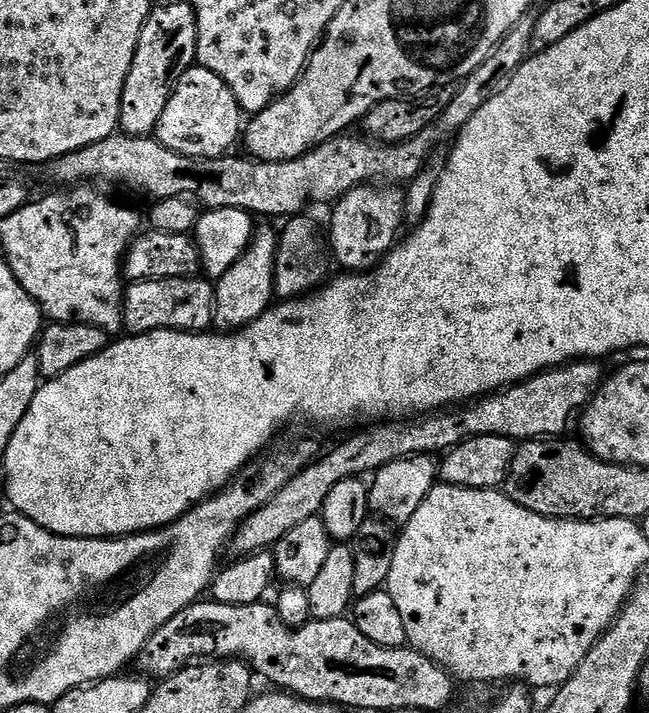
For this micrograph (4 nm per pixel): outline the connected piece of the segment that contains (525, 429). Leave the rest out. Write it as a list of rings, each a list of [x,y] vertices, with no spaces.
[[[592,358],[574,360],[571,364],[548,368],[529,380],[520,380],[459,406],[416,414],[411,418],[396,418],[391,422],[373,423],[376,424],[373,428],[354,433],[345,444],[330,449],[325,456],[324,453],[317,455],[297,476],[290,478],[290,482],[286,482],[274,498],[251,512],[232,536],[231,555],[239,558],[275,549],[279,540],[286,538],[294,526],[323,513],[326,494],[330,494],[338,482],[375,474],[379,468],[395,460],[407,456],[443,454],[475,436],[505,436],[514,442],[563,437],[567,433],[564,431],[571,424],[573,427],[574,421],[587,408],[588,401],[595,396],[596,389],[602,383],[600,368],[596,364],[599,363]]]

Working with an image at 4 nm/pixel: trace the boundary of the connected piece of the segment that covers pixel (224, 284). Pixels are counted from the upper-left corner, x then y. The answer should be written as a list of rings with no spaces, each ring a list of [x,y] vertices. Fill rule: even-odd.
[[[257,227],[252,234],[252,240],[248,249],[238,257],[234,266],[222,274],[222,278],[215,281],[216,301],[212,307],[212,328],[217,333],[227,334],[244,328],[250,322],[256,320],[262,313],[272,307],[276,291],[274,290],[274,258],[276,257],[276,241],[278,239],[277,229]]]

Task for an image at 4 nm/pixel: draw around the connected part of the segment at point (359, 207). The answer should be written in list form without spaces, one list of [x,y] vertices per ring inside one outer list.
[[[361,184],[335,201],[332,210],[331,259],[344,267],[341,269],[359,274],[375,268],[397,243],[404,224],[404,193],[396,186]]]

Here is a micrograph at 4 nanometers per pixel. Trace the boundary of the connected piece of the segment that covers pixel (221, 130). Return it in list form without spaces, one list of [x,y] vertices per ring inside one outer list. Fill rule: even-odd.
[[[192,66],[189,67],[187,71],[185,71],[183,75],[181,75],[179,79],[175,81],[172,90],[172,97],[170,98],[170,102],[166,102],[166,110],[162,110],[162,122],[158,122],[154,136],[155,139],[160,140],[164,145],[166,145],[167,148],[174,150],[178,154],[186,154],[187,156],[201,156],[202,158],[223,156],[225,154],[231,153],[233,149],[235,149],[232,147],[234,147],[235,144],[238,144],[238,141],[241,139],[242,120],[240,124],[240,112],[242,112],[242,105],[239,104],[239,102],[234,98],[234,94],[230,90],[230,86],[226,86],[226,82],[222,82],[222,78],[218,78],[218,74],[214,74],[210,70],[206,70],[205,68],[201,68],[199,66]]]

